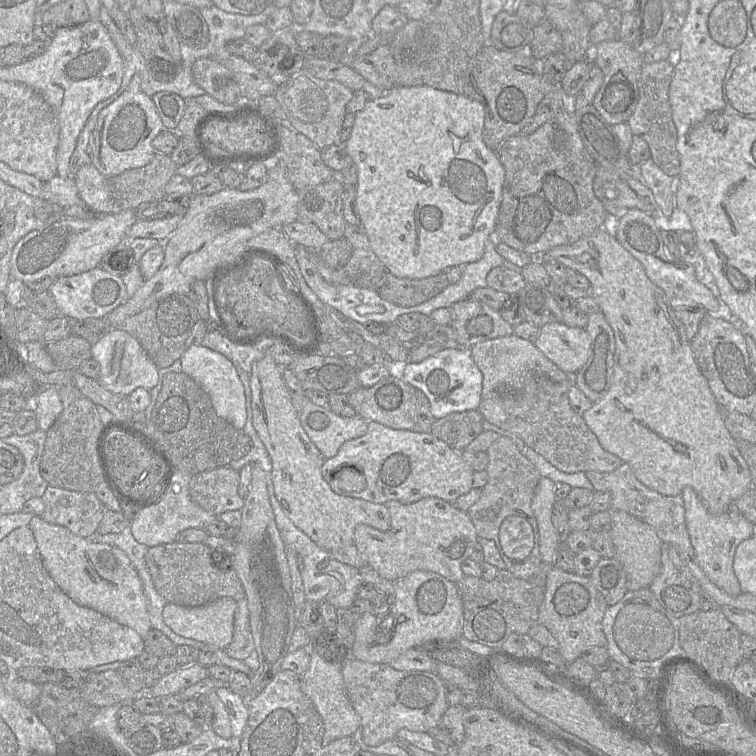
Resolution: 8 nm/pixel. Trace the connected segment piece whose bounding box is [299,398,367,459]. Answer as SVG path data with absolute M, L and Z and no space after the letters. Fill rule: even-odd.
M307 398L299 419L304 431L325 459L334 457L345 442L367 432L367 420L362 417L337 415Z

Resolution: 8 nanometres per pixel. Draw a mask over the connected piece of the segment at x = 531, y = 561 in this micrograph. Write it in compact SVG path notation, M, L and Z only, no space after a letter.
M506 436L496 439L486 451L488 481L481 489L478 501L467 511L479 538L493 540L506 565L515 577L528 580L539 570L542 562L539 531L531 509L540 473Z

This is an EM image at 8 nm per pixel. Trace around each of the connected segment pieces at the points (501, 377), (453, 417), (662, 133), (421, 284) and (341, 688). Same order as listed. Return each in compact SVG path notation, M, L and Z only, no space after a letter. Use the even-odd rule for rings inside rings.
M515 334L480 342L469 351L483 375L482 399L487 394L493 394L499 390L522 388L522 382L528 377L545 376L556 382L568 379L568 374L545 357L533 342Z
M479 410L453 412L436 419L430 433L455 451L462 452L482 432L483 416Z
M669 60L644 63L638 80L639 99L633 114L627 120L633 135L641 137L649 146L651 160L668 176L678 177L680 156L677 151L677 129L669 104L669 88L674 67Z
M386 272L377 286L378 294L397 306L412 307L428 301L449 285L446 272L424 279L399 278Z
M312 644L308 649L310 664L308 669L300 676L300 686L301 691L314 705L322 719L324 727L323 743L328 744L342 737L352 737L360 728L361 721L346 693L341 666L325 661Z

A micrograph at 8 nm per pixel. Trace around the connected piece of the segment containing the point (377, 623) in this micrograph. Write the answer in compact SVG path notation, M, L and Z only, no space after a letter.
M417 570L395 582L394 600L386 613L359 615L351 657L389 664L408 649L423 648L431 641L457 640L462 636L463 622L463 602L456 583L435 572Z

